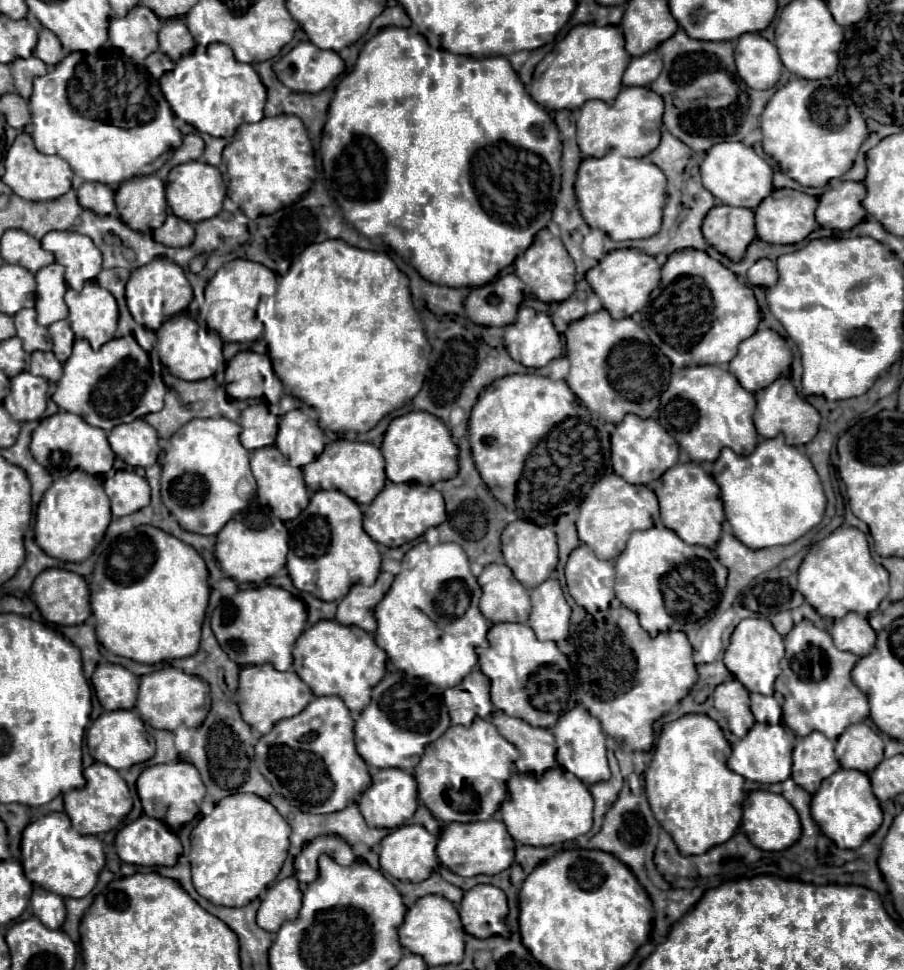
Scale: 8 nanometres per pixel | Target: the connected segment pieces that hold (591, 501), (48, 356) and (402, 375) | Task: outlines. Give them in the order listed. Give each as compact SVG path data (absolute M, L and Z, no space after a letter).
M605 475L595 483L595 489L583 499L579 507L577 533L579 539L589 545L599 559L613 561L623 553L627 539L637 529L649 529L659 519L659 504L655 493L647 485L631 485L619 475Z
M35 351L31 355L31 363L29 363L29 371L45 377L49 381L59 381L61 379L61 363L57 361L57 357L51 351Z
M329 239L329 241L323 241L323 243L317 243L317 245L309 245L309 247L307 247L307 249L305 249L305 251L303 251L303 253L301 253L301 255L299 255L299 257L297 257L297 261L293 261L293 265L291 265L291 269L289 269L289 271L287 271L287 273L285 273L285 274L284 274L284 275L279 275L279 274L276 274L276 273L275 273L275 279L277 279L277 289L275 289L275 295L263 295L263 297L261 297L261 299L259 299L259 303L257 303L257 311L255 311L255 317L257 317L257 321L260 321L260 320L259 320L259 319L258 319L258 316L259 316L259 317L261 317L261 321L263 321L263 323L265 323L265 331L263 331L263 339L265 339L265 341L267 341L267 343L269 343L269 357L271 357L271 363L273 363L273 371L275 371L275 375L277 375L277 377L279 377L279 379L281 379L281 381L283 381L283 387L285 387L285 391L287 391L287 393L289 393L289 395L293 395L293 397L297 397L297 399L301 399L301 401L305 401L305 403L307 403L307 405L311 405L311 407L315 407L315 411L317 411L317 413L319 413L319 423L321 423L321 425L323 425L323 427L327 427L327 429L331 429L331 431L335 431L335 433L347 433L347 431L355 431L355 433L367 433L367 431L369 431L369 429L373 429L373 427L375 427L375 425L377 425L377 423L379 423L379 421L381 421L381 419L383 419L383 417L385 417L385 415L389 415L389 413L391 413L391 411L395 411L395 409L399 409L399 407L403 407L403 403L405 403L405 401L409 401L409 397L411 397L411 399L413 399L413 397L415 397L415 395L417 395L417 393L419 393L419 389L421 389L421 385L423 385L423 379L425 379L425 371L427 371L427 365L429 365L429 355L431 355L431 345L429 345L429 341L427 341L427 337L425 337L425 329L423 329L423 323L421 323L421 319L419 319L419 315L417 315L417 311L415 311L415 307L413 307L413 303L411 303L411 293L409 293L409 279L407 279L407 277L405 277L405 275L403 275L403 273L401 273L401 271L399 271L399 269L397 269L397 265L395 265L395 263L393 263L393 259L391 259L391 257L389 257L389 255L387 255L387 253L375 253L375 251L363 251L363 249L357 249L357 247L351 247L351 245L347 245L347 243L345 243L345 241L339 241L339 239Z

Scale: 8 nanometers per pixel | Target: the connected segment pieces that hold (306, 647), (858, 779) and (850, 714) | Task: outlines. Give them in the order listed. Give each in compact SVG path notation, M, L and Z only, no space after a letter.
M319 621L303 631L293 653L293 671L315 695L335 695L353 711L361 713L371 701L371 689L385 675L387 653L377 647L373 635L359 627L345 627L337 621Z
M839 769L823 781L821 789L813 795L811 815L817 821L819 829L829 839L833 839L839 849L857 849L883 823L883 811L877 797L873 795L869 775L851 769Z
M803 619L785 637L785 657L781 661L783 673L775 681L775 691L785 697L783 721L795 735L821 731L835 741L849 725L861 723L869 717L867 697L851 681L851 669L859 657L835 649L831 635L817 629L811 621Z

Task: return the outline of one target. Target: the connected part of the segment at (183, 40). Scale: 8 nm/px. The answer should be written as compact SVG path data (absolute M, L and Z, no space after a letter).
M167 19L163 29L159 31L159 51L169 55L173 61L179 61L183 55L191 53L195 41L191 33L187 33L187 25L183 19Z

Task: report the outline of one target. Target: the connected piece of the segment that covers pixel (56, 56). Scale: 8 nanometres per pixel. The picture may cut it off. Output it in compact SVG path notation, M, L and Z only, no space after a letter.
M41 29L39 31L39 43L35 47L35 55L45 61L47 65L57 65L65 55L63 55L63 47L59 43L59 39L55 37L55 33L51 33L49 29Z

